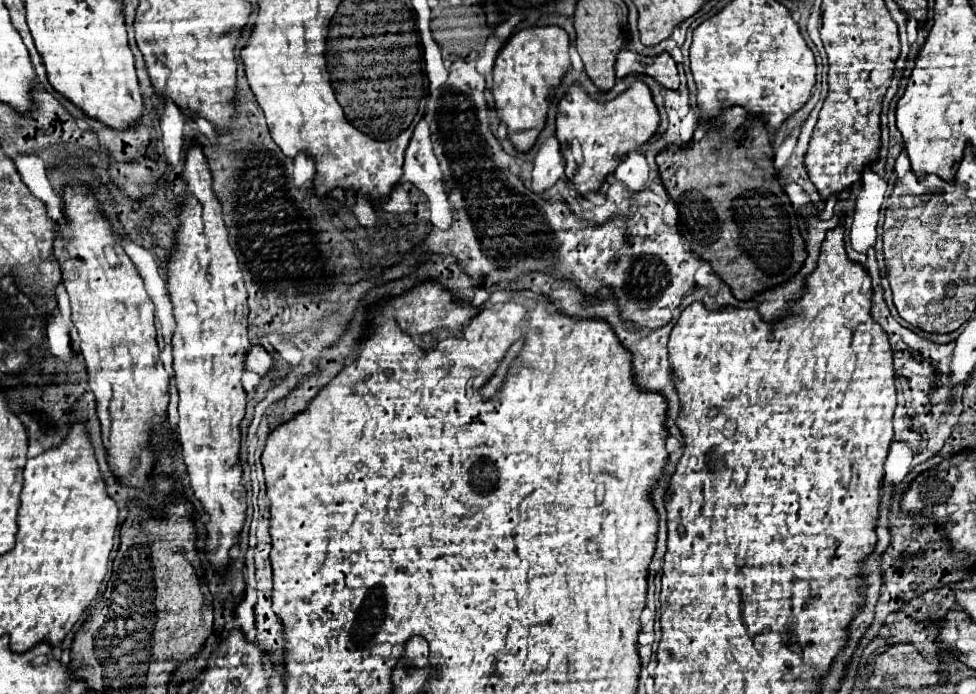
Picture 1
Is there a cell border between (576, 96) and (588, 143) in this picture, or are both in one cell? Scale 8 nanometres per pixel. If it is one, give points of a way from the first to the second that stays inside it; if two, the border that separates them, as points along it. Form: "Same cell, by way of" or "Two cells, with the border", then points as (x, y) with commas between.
Same cell, by way of (592, 125), (589, 141)

